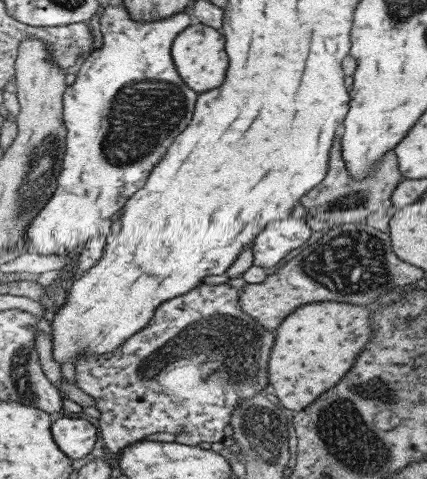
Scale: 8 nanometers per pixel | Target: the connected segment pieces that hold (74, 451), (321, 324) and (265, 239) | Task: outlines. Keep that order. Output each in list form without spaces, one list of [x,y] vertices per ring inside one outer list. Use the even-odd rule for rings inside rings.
[[[61,417],[51,420],[51,437],[57,448],[71,460],[85,458],[99,441],[95,426],[85,419]]]
[[[319,302],[297,308],[274,332],[277,334],[267,364],[267,378],[281,406],[295,412],[309,406],[351,370],[371,338],[372,321],[369,310],[359,306]]]
[[[291,214],[283,220],[273,220],[263,227],[263,230],[255,236],[251,243],[252,250],[252,265],[259,266],[259,268],[271,268],[275,266],[281,258],[287,256],[291,250],[299,248],[303,242],[305,242],[311,232],[310,229],[302,224],[299,219],[294,219]]]

